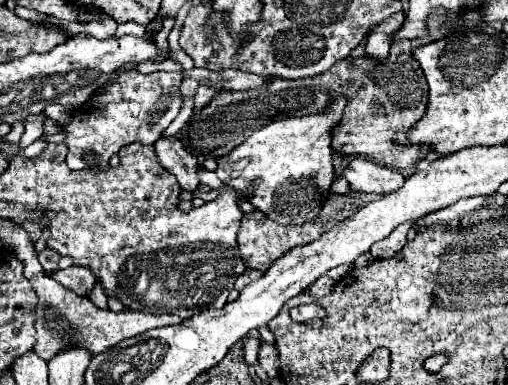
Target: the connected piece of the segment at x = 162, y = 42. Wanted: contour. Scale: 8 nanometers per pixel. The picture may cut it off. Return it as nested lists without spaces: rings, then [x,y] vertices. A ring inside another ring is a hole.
[[[166,19],[162,29],[155,36],[156,44],[160,54],[165,54],[168,51],[168,36],[174,27],[174,19]]]

